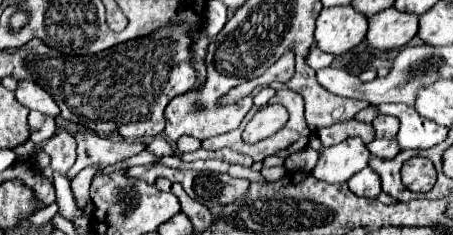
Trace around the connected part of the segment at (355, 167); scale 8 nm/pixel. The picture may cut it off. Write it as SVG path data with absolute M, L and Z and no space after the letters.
M312 134L308 146L322 152L312 174L318 180L324 180L330 184L348 182L356 172L364 170L370 162L370 152L360 138L348 138L342 144L324 148L320 144L320 138L316 134Z

